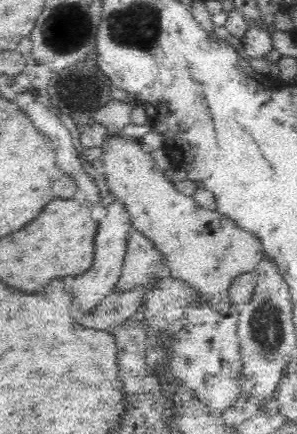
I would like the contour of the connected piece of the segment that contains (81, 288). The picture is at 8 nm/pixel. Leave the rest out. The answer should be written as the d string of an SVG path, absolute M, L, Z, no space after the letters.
M117 200L114 203L108 203L108 213L99 221L99 230L95 242L96 254L93 266L89 272L85 272L83 276L77 276L73 280L73 288L71 288L71 296L73 300L79 304L81 312L85 314L92 313L101 301L111 294L115 284L119 280L121 274L123 261L125 258L125 246L128 235L133 229L127 212L124 210L123 203Z

